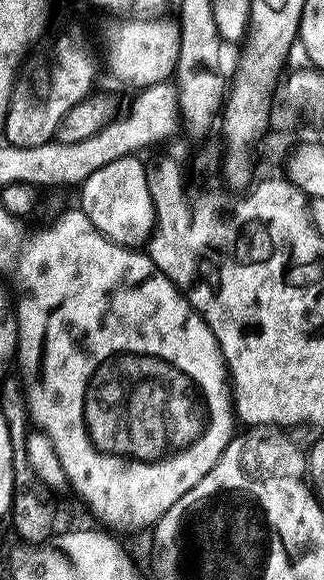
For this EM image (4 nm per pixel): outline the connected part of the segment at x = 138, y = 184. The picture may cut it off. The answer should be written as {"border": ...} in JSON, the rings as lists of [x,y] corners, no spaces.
{"border":[[[125,155],[122,159],[111,161],[111,165],[103,165],[103,169],[91,173],[91,177],[87,177],[87,181],[79,187],[79,209],[89,218],[91,225],[95,225],[95,229],[111,241],[132,248],[148,240],[155,222],[153,198],[145,176],[146,164],[137,159],[140,158]]]}

